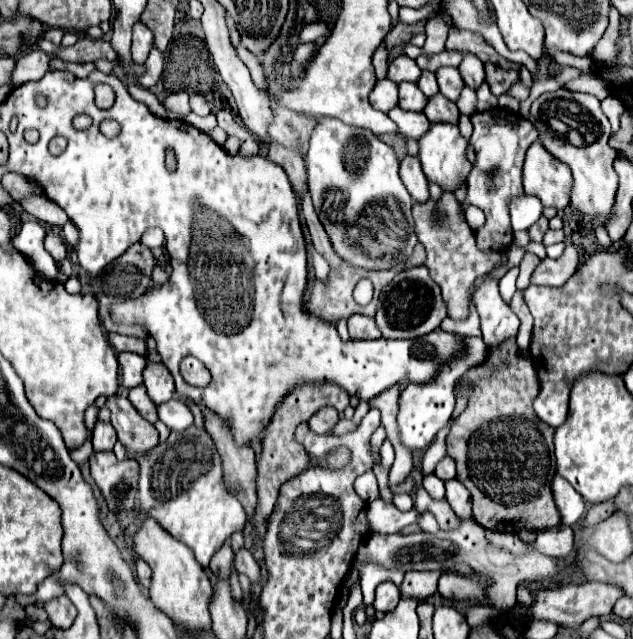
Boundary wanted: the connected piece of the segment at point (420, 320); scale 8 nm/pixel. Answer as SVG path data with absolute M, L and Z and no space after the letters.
M414 266L400 272L388 286L382 288L376 324L384 338L420 338L436 330L446 316L448 314L438 284L430 278L424 266Z

